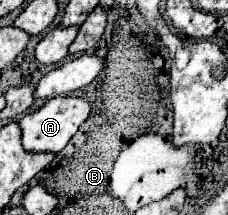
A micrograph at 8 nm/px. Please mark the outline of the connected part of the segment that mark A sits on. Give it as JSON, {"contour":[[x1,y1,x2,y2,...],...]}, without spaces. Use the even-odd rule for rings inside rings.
{"contour":[[55,97,55,99,49,99,37,111,27,113,17,121,19,127,21,127,21,141,23,141,25,151,59,153,69,143,69,139,75,135,79,125,89,117,89,113,91,113,91,107,89,107,89,103,85,99,79,99,79,97]]}

